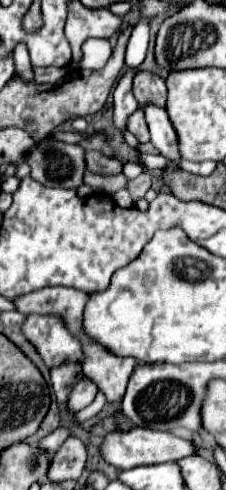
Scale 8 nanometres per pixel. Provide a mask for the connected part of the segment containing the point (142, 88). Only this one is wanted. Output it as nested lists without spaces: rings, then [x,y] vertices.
[[[137,72],[135,80],[133,80],[133,94],[137,98],[137,102],[143,106],[143,102],[151,100],[153,104],[165,106],[167,100],[167,88],[165,88],[165,80],[159,74],[153,72]]]

